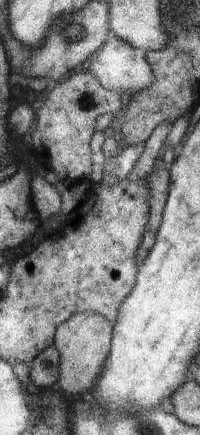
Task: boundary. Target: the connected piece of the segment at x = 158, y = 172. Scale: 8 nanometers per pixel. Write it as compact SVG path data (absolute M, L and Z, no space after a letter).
M166 168L156 169L148 177L148 186L151 192L149 204L151 206L149 221L147 222L144 238L138 248L136 264L141 267L151 252L152 245L155 244L158 236L159 226L163 222L163 210L166 208L168 197L171 192L171 170Z

